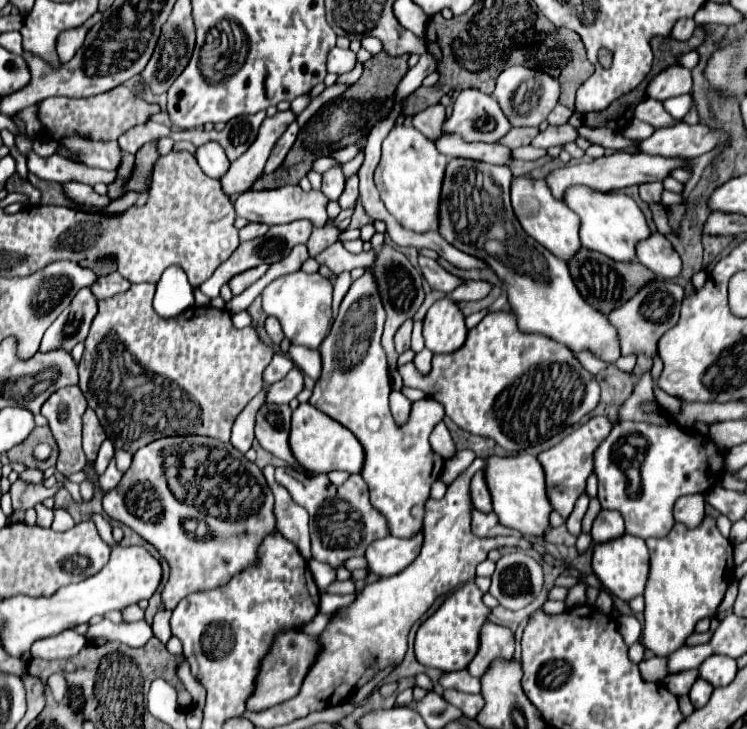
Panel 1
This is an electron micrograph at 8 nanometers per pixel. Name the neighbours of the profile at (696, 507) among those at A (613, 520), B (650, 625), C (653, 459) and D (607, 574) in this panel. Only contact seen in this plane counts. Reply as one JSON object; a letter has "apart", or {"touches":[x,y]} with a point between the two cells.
{"A":"apart","B":{"touches":[691,527]},"C":{"touches":[677,499]},"D":"apart"}

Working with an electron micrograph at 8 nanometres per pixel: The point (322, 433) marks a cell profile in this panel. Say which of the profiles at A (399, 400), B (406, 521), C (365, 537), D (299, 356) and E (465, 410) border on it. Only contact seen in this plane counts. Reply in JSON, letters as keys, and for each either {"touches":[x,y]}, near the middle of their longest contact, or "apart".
{"A":"apart","B":{"touches":[344,427]},"C":{"touches":[314,473]},"D":"apart","E":"apart"}

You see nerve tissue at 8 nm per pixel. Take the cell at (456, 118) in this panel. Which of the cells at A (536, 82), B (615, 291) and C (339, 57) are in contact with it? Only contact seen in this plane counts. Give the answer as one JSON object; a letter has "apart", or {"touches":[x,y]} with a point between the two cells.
{"A":{"touches":[501,109]},"B":"apart","C":"apart"}

